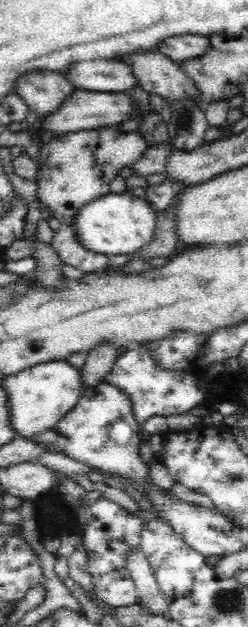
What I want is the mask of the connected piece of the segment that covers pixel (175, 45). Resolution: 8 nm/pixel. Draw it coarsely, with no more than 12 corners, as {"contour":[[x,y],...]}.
{"contour":[[198,35],[172,36],[157,51],[179,63],[208,52]]}

